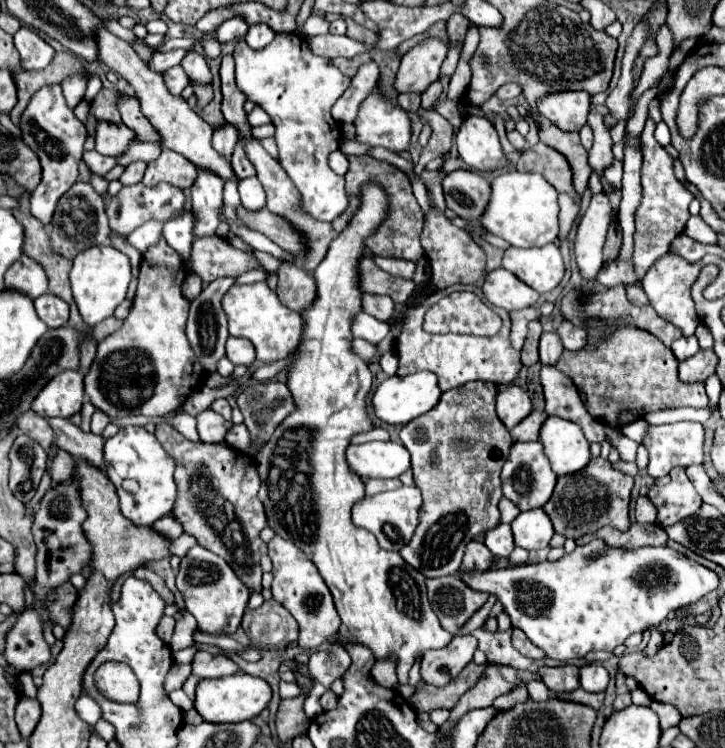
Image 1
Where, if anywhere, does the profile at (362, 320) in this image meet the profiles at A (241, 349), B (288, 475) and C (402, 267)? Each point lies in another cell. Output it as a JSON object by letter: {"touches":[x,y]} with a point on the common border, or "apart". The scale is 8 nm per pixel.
{"A":"apart","B":{"touches":[350,323]},"C":"apart"}

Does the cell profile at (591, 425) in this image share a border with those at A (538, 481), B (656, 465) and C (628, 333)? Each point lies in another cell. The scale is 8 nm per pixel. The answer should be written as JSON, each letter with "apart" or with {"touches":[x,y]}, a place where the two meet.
{"A":"apart","B":"apart","C":{"touches":[567,376]}}

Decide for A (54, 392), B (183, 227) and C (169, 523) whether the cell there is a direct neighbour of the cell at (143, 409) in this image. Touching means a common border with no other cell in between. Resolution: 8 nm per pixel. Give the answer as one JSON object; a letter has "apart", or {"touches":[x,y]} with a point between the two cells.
{"A":{"touches":[83,387]},"B":{"touches":[174,249]},"C":"apart"}

